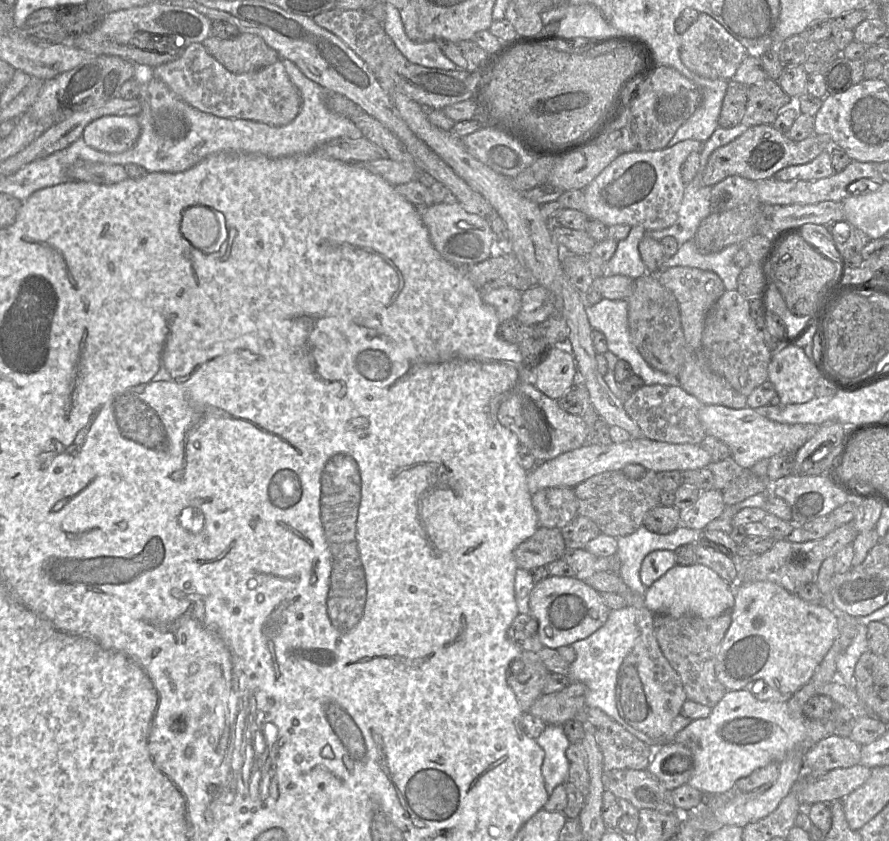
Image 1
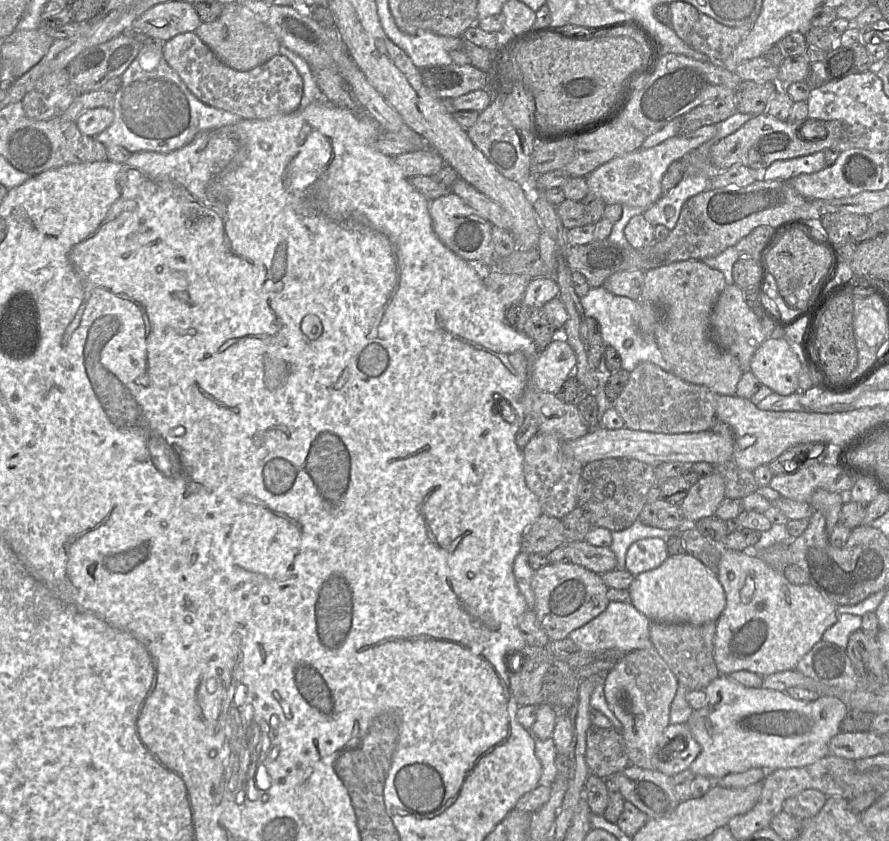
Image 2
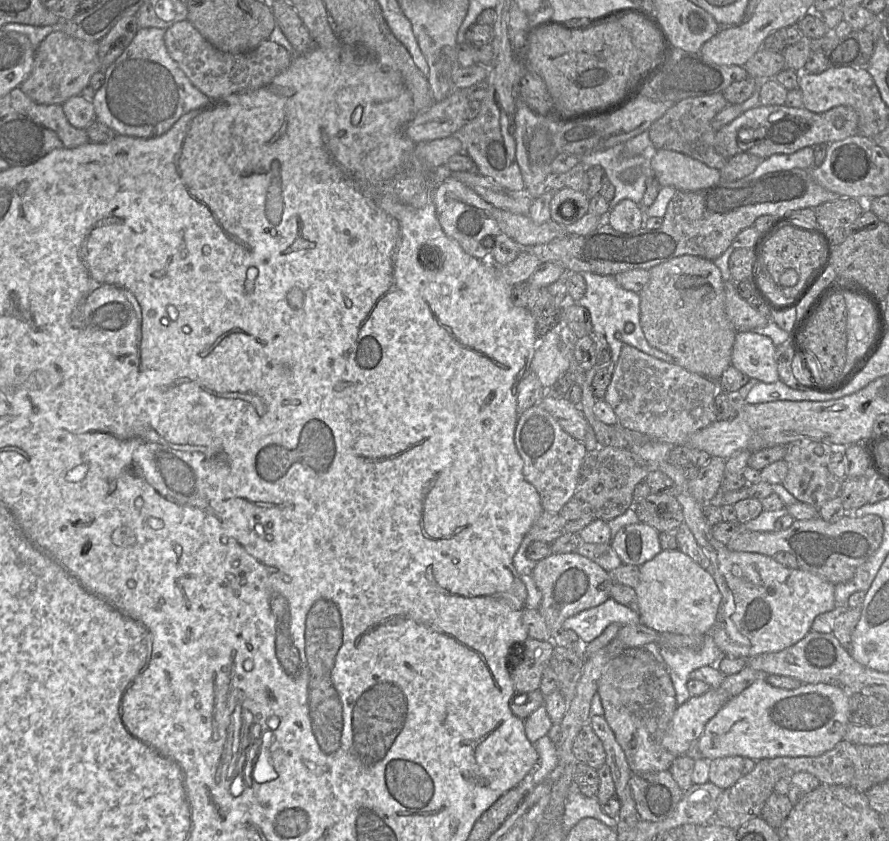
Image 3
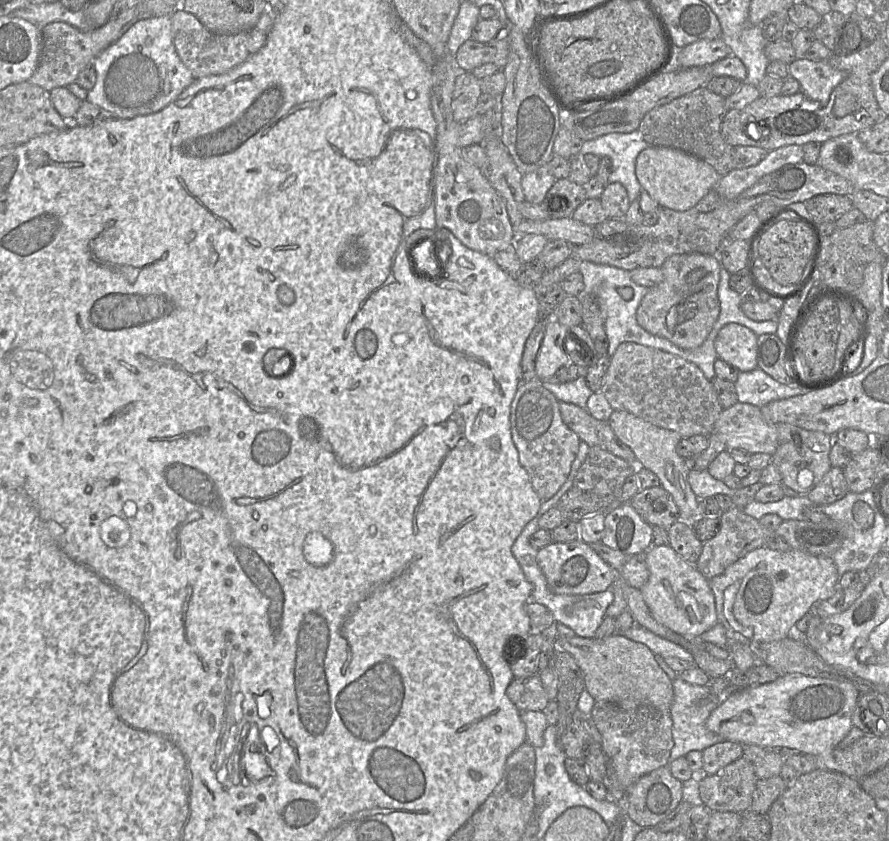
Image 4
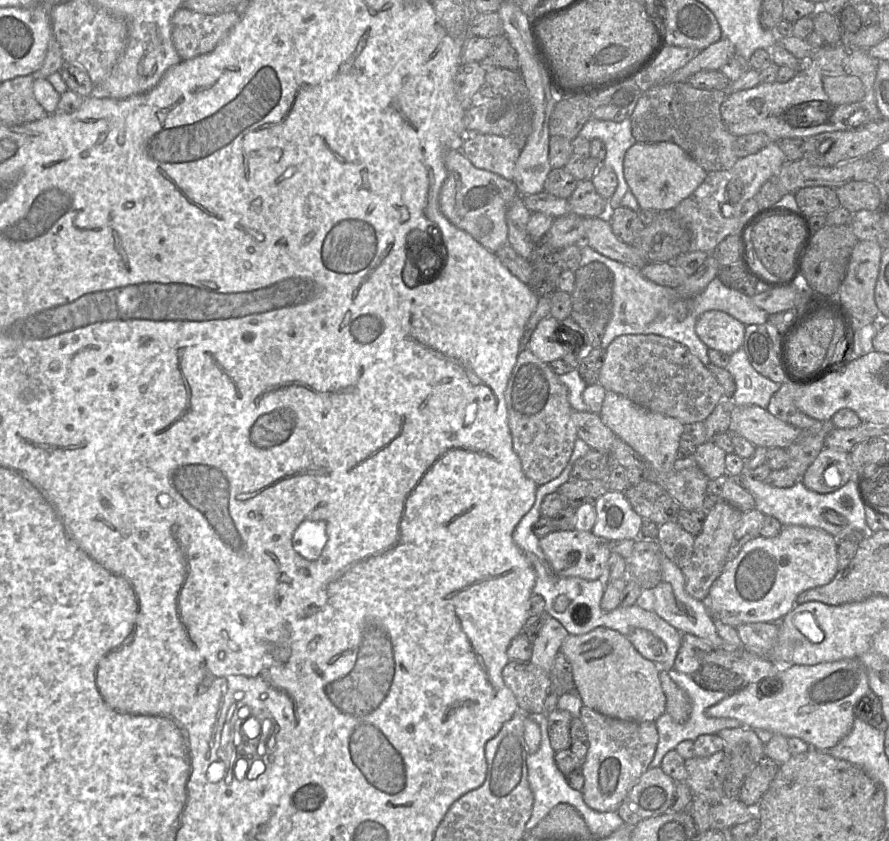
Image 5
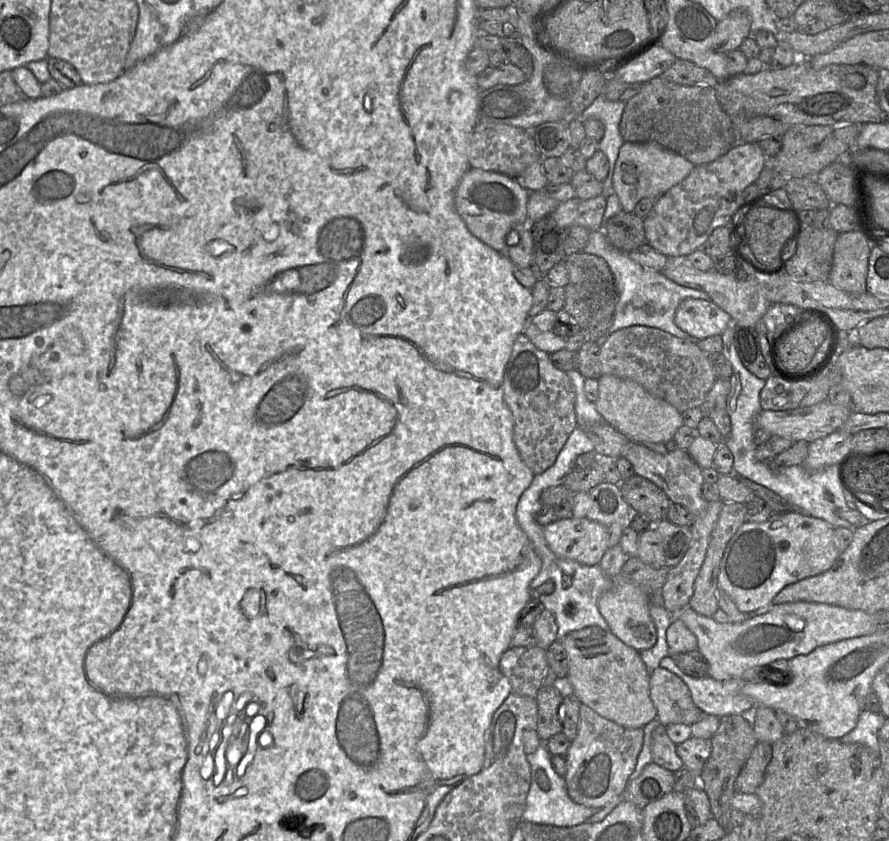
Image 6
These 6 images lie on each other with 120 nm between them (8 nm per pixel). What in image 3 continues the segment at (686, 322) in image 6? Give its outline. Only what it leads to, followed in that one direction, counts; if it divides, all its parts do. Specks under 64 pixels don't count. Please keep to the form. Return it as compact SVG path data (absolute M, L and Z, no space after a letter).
M737 331L732 346L731 365L751 379L764 383L780 381L773 341L753 331Z

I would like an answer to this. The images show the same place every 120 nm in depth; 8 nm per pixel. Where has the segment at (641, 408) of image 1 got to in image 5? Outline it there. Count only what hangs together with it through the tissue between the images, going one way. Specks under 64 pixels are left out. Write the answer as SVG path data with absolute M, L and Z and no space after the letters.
M628 334L615 338L604 353L599 384L606 391L620 394L651 412L675 418L683 425L704 422L717 404L724 399L724 391L716 378L684 345L655 334Z

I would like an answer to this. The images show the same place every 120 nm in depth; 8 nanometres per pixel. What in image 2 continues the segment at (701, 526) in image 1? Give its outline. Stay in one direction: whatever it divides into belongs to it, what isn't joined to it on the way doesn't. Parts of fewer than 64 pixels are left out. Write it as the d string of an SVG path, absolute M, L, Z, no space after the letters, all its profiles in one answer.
M716 470L710 475L700 477L691 485L687 496L680 503L687 524L715 515L725 498L724 490L724 479Z

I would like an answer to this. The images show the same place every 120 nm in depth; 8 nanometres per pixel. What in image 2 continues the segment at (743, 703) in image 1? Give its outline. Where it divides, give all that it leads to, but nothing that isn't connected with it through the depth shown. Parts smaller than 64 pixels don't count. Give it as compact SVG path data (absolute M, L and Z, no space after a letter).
M723 674L704 691L708 704L693 711L687 722L701 747L690 770L695 776L706 776L714 782L729 773L750 768L772 771L815 763L829 754L829 742L840 732L840 725L850 709L836 697L795 700L786 692L746 687Z

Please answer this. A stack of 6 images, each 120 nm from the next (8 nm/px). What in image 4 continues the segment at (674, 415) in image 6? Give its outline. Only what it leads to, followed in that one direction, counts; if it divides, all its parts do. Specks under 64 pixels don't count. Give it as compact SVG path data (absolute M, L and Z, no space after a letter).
M621 410L612 412L608 424L618 439L632 450L638 467L652 471L659 478L661 487L673 497L682 521L693 526L704 517L702 500L693 492L688 481L689 467L685 459L676 452L677 444L682 439L678 433L655 426L629 412Z

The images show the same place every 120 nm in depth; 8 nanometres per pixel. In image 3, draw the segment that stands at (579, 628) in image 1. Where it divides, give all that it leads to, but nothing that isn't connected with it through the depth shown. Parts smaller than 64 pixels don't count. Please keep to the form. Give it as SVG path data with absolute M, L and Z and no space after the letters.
M576 553L550 554L536 563L532 576L542 594L538 610L545 619L555 645L561 641L565 620L607 601L614 584L609 572Z

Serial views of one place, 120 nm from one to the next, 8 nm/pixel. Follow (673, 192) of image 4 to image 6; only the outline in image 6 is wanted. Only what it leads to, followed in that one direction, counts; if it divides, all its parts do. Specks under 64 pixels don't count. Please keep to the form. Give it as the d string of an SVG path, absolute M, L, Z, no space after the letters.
M625 142L614 167L612 185L618 196L622 211L632 213L643 198L659 198L673 186L683 181L694 169L694 165L681 155L656 142Z

